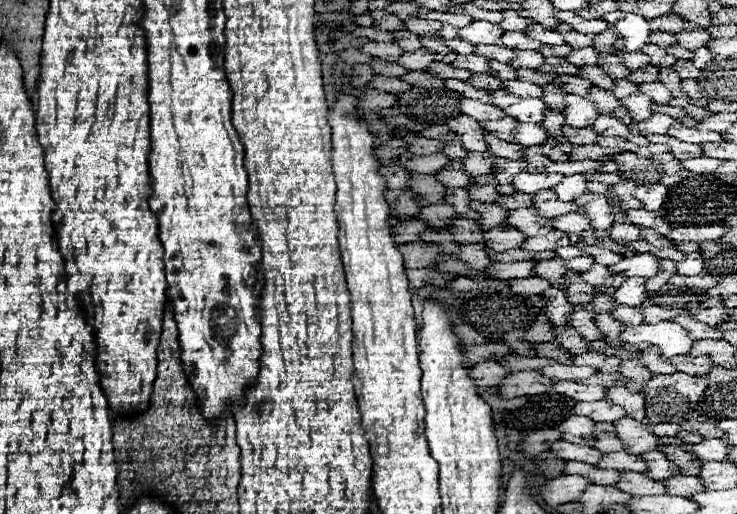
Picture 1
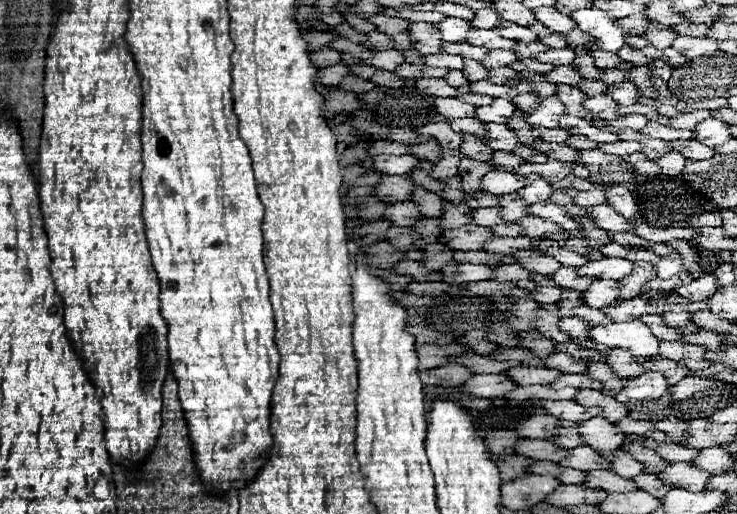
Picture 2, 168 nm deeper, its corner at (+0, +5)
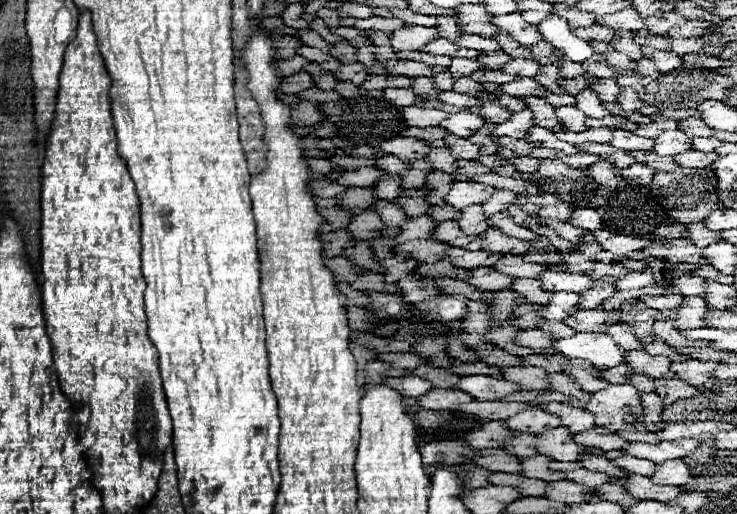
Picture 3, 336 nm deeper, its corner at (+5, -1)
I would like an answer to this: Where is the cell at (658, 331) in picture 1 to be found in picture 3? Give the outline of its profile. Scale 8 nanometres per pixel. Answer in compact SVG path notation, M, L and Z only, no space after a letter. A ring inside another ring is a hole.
M576 333L568 339L556 341L554 349L570 359L586 359L598 369L620 365L626 353L608 333Z

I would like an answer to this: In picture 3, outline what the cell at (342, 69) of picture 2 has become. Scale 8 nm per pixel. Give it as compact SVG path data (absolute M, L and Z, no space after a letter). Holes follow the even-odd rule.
M294 73L294 75L282 79L280 91L282 91L282 93L302 93L302 91L306 91L308 87L314 87L312 75L310 75L310 73Z

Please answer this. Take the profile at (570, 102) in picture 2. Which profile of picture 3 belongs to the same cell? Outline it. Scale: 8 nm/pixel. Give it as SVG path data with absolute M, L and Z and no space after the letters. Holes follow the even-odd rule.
M526 97L524 101L526 101L528 107L534 111L536 125L540 125L540 127L548 127L548 129L554 129L554 127L558 125L556 107L552 107L544 97Z

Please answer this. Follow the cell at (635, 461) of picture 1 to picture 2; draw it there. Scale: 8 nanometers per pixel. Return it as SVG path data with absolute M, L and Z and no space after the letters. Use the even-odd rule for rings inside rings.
M587 445L573 447L569 451L569 455L559 461L559 465L579 469L579 471L593 471L593 469L607 469L609 467L609 463L597 451L593 451Z

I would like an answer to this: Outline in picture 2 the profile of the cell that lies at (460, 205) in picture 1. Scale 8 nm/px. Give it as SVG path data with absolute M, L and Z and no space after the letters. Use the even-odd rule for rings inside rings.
M421 187L413 189L411 201L415 205L419 205L419 211L423 217L441 217L441 207L445 205L445 201L439 197L439 193L423 191Z

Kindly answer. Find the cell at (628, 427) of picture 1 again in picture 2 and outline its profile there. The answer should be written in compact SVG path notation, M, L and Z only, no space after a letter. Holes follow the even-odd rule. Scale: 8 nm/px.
M593 417L577 423L577 433L581 435L583 443L595 451L613 451L625 441L625 435L605 417Z

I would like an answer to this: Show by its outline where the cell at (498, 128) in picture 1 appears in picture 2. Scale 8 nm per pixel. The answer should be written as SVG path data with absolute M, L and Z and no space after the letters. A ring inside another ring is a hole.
M469 117L469 119L451 119L449 121L451 129L457 131L457 133L471 133L471 135L477 135L477 137L485 137L485 125L475 119L475 117Z

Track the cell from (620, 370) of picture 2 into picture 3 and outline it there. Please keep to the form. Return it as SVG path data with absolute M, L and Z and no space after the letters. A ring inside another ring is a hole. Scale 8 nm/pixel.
M580 359L570 361L570 365L564 371L568 375L572 375L580 383L580 387L588 393L596 393L596 391L604 389L604 385L608 385L608 381L598 375L600 371L592 363L586 363L586 361L580 361Z

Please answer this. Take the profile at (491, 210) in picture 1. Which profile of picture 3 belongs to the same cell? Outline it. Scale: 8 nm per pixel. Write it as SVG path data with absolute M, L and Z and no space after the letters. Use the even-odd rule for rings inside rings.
M420 215L420 217L410 217L408 223L402 227L402 235L398 237L400 241L406 241L406 239L428 239L434 235L436 227L440 223L434 221L432 217L428 215Z

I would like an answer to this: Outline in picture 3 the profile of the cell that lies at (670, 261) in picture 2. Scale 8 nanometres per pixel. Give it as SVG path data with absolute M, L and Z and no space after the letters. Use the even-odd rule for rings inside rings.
M644 269L644 271L632 271L632 273L624 275L614 285L616 285L616 289L640 289L640 287L650 285L652 281L654 281L652 279L652 271Z

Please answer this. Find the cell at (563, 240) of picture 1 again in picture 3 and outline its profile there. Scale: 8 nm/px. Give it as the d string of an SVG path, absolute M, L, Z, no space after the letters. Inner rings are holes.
M452 247L450 251L450 261L456 267L464 267L464 269L476 269L476 267L484 267L484 265L494 265L498 263L498 259L502 259L500 253L488 253L488 251L468 251L468 249L460 249L460 247Z

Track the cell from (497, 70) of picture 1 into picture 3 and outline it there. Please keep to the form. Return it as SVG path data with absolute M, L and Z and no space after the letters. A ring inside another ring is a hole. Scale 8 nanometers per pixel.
M438 69L438 71L434 73L434 79L436 79L436 87L438 87L440 91L450 91L450 89L454 89L456 79L454 79L454 75L452 75L448 69Z

